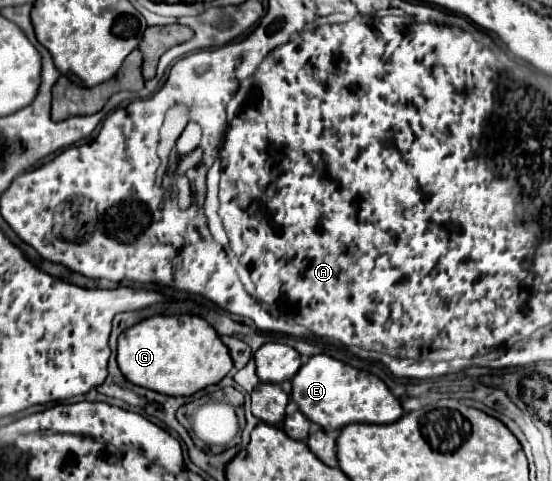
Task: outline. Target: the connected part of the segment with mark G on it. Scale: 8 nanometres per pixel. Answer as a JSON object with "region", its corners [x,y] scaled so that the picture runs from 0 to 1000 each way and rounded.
{"region":[[[275,657],[214,703],[214,761],[246,802],[301,819],[348,823],[359,811],[395,798],[417,769],[420,744],[391,686],[362,657]]]}

